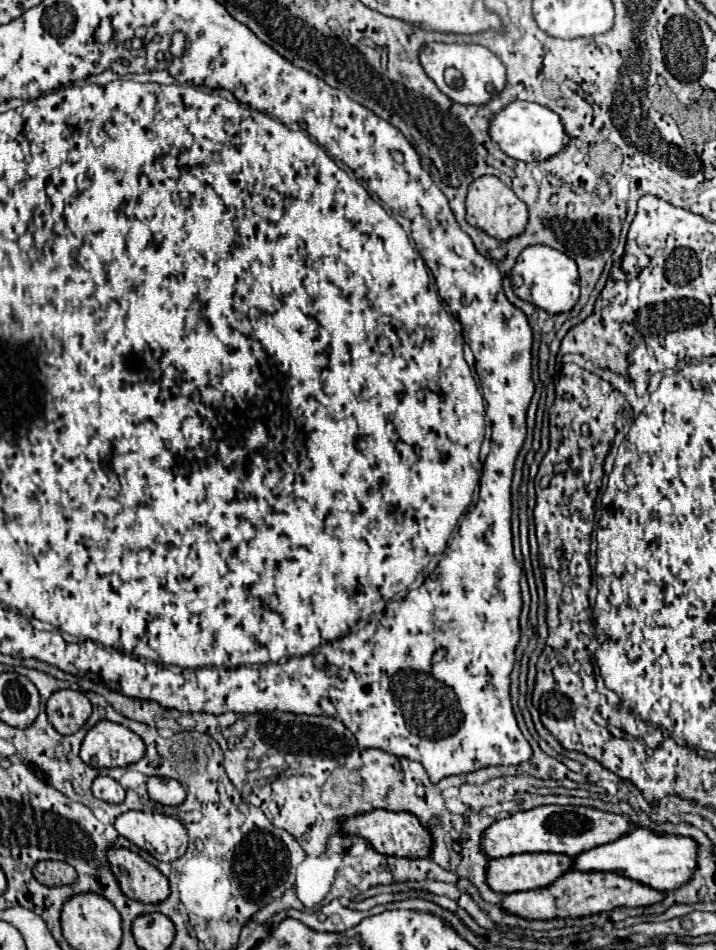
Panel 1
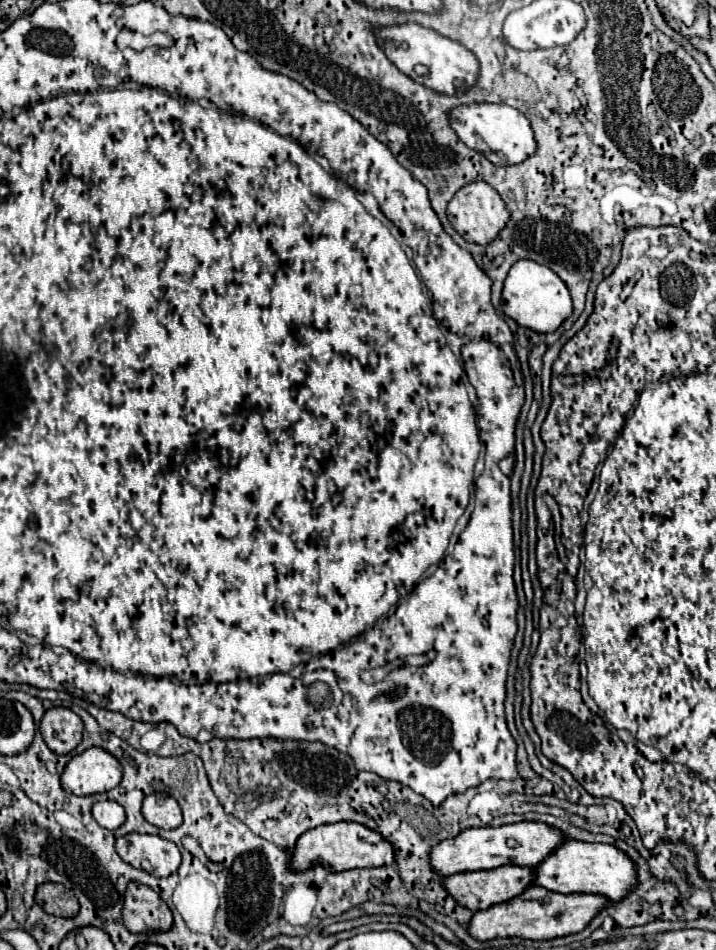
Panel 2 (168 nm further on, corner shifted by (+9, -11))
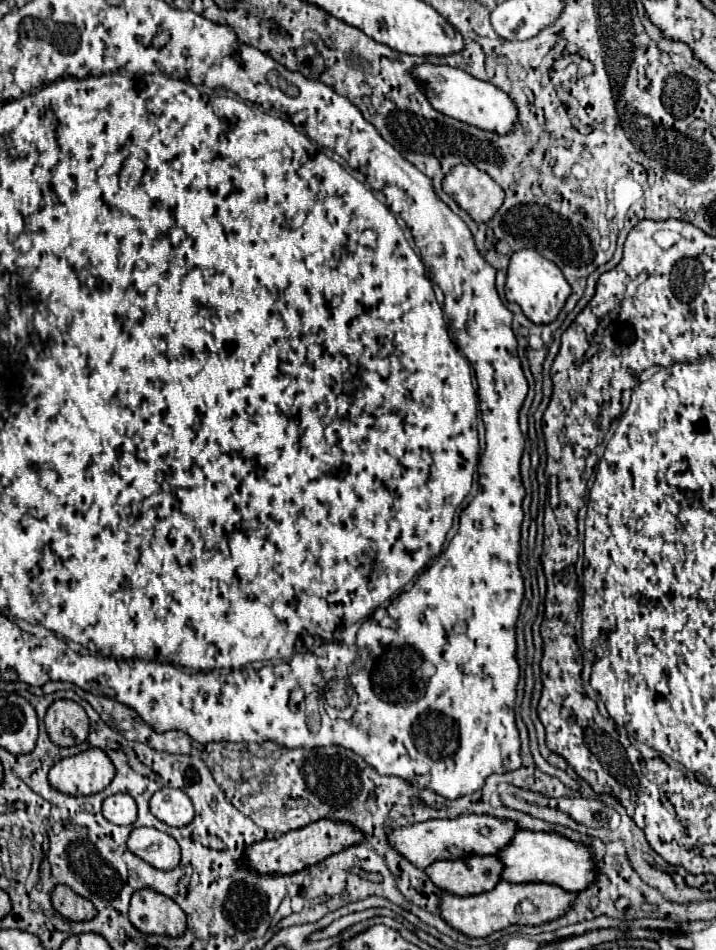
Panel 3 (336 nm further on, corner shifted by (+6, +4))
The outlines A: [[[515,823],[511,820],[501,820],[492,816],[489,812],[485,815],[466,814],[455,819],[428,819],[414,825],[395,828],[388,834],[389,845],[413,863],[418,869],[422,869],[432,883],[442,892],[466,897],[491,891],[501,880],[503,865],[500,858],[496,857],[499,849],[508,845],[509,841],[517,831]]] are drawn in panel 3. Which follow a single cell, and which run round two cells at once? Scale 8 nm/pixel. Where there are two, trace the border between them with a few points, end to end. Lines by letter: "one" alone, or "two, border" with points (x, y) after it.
A: two, border (495, 856), (493, 854), (471, 854), (460, 858), (439, 859), (435, 860), (424, 870)

